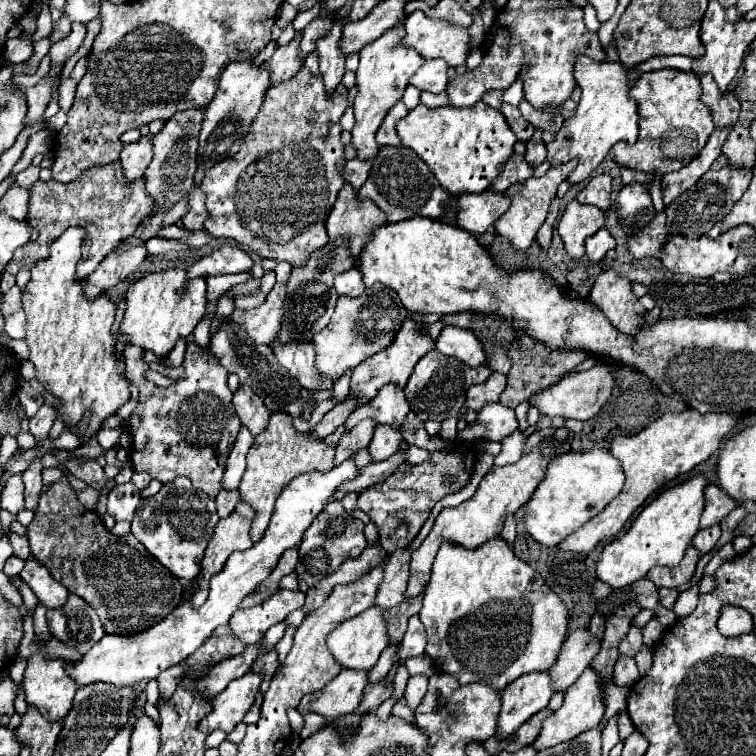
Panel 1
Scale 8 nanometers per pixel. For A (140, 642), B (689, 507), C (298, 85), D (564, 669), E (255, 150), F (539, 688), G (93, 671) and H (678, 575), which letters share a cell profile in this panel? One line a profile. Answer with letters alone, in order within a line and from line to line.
A G
B
C E
D
F
H

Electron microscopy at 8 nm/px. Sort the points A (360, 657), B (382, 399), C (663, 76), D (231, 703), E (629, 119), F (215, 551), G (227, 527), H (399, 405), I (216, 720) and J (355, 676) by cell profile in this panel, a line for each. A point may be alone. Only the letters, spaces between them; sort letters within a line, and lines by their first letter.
A
B H
C
D I
E
F G
J

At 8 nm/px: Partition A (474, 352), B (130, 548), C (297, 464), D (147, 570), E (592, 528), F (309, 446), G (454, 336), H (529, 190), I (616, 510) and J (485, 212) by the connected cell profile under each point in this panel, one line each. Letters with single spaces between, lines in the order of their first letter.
A G
B D
C F
E I
H
J

